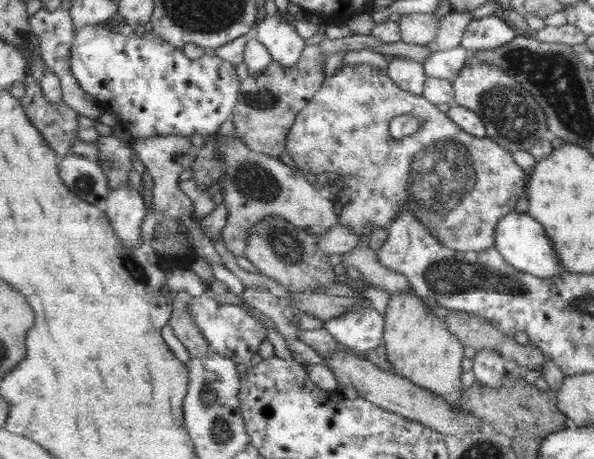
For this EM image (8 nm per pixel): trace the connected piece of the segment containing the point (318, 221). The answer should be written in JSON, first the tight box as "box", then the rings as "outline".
{"box":[217,134,339,257],"outline":[[[220,134],[217,137],[217,149],[225,164],[225,172],[220,179],[222,202],[227,209],[222,239],[234,257],[244,256],[249,245],[251,229],[268,216],[286,219],[292,225],[314,235],[321,235],[339,223],[339,216],[334,211],[334,202],[322,198],[317,186],[308,183],[304,174],[294,166],[286,165],[272,154],[250,149],[250,146],[236,134]]]}

